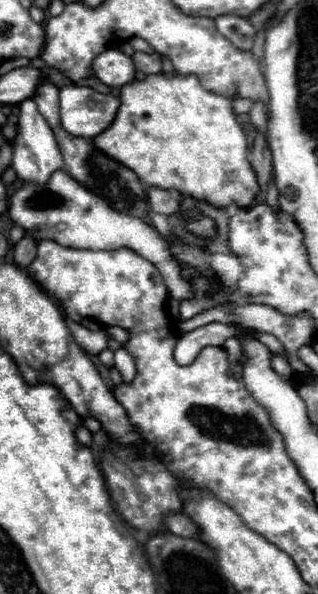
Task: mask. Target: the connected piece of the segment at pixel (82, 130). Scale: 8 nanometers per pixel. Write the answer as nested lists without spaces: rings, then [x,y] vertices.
[[[64,85],[60,89],[60,123],[74,137],[94,139],[114,119],[120,99],[98,93],[88,85]]]

